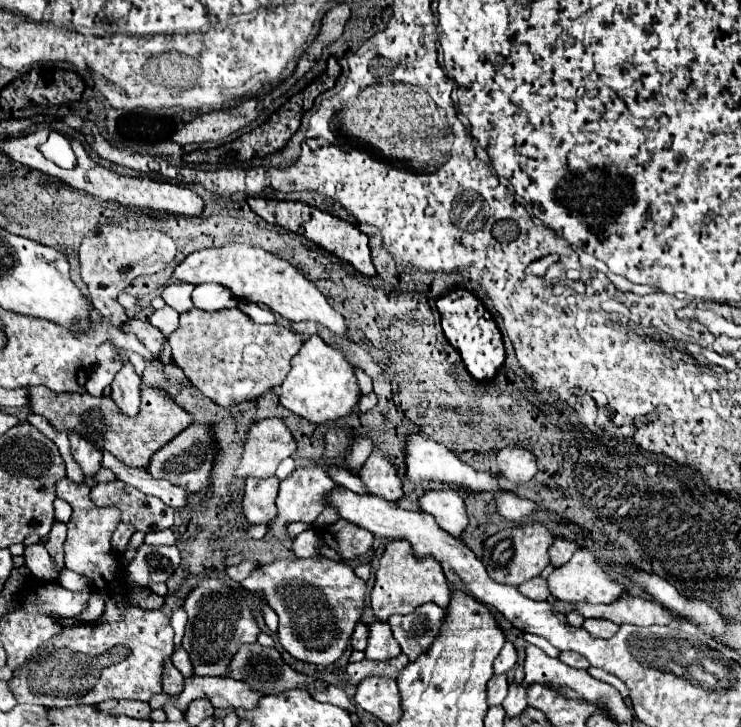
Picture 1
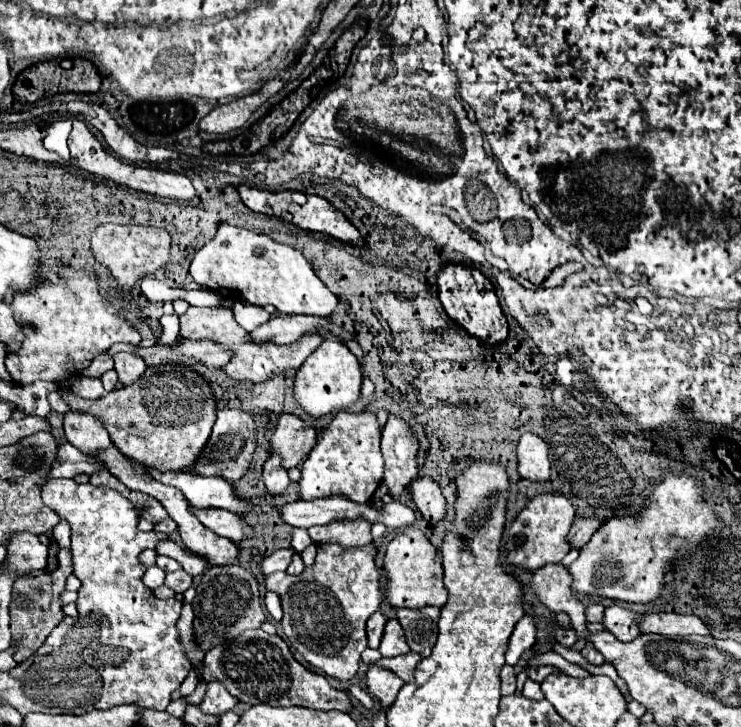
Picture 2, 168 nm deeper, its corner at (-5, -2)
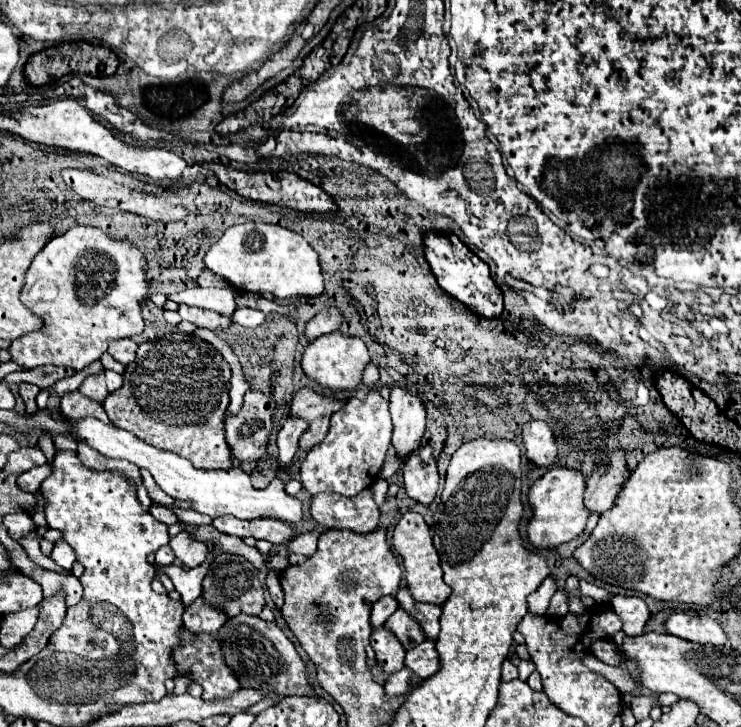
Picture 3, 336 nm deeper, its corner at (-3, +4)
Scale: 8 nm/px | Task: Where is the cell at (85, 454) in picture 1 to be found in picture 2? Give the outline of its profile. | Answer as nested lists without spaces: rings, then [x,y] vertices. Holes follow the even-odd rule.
[[[68,411],[64,415],[64,431],[66,431],[66,439],[74,447],[78,447],[84,453],[88,451],[90,455],[112,445],[104,423],[90,413]]]

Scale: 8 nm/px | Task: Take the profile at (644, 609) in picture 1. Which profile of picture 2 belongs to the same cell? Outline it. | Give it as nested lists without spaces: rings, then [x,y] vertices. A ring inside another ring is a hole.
[[[650,613],[640,619],[642,633],[658,633],[664,637],[686,637],[686,635],[710,635],[706,623],[696,615],[678,613]]]

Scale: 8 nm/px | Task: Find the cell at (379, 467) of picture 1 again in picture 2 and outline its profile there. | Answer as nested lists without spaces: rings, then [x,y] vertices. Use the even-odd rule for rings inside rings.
[[[390,413],[382,431],[382,455],[386,461],[384,483],[388,485],[392,497],[400,497],[414,475],[418,475],[416,453],[418,437],[402,417]]]

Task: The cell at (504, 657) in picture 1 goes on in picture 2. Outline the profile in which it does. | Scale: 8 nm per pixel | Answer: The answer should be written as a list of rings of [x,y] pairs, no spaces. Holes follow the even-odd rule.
[[[526,613],[526,615],[518,621],[518,625],[516,625],[516,629],[514,629],[512,637],[510,637],[510,647],[508,647],[508,653],[506,653],[506,663],[508,663],[508,665],[516,665],[516,661],[520,659],[520,655],[522,655],[528,647],[532,647],[534,643],[536,643],[534,617]]]

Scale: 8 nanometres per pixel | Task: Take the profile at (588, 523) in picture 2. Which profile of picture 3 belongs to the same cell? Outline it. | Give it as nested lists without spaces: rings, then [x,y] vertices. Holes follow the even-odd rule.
[[[616,451],[608,459],[608,467],[600,467],[588,481],[586,493],[584,493],[584,505],[590,513],[604,513],[612,507],[618,487],[626,483],[628,471],[624,467],[624,453]]]

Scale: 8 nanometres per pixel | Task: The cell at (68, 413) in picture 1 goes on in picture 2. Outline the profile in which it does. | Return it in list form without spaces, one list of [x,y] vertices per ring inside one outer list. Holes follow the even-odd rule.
[[[160,363],[146,367],[142,379],[138,383],[126,385],[122,389],[114,389],[106,393],[100,399],[82,399],[74,395],[70,389],[60,389],[64,401],[72,407],[72,411],[88,411],[96,417],[100,417],[106,423],[106,429],[110,433],[112,443],[132,461],[144,465],[144,467],[158,467],[160,471],[186,471],[192,469],[198,461],[198,455],[204,451],[210,431],[216,419],[216,399],[212,393],[210,383],[198,375],[192,367],[182,363]]]

